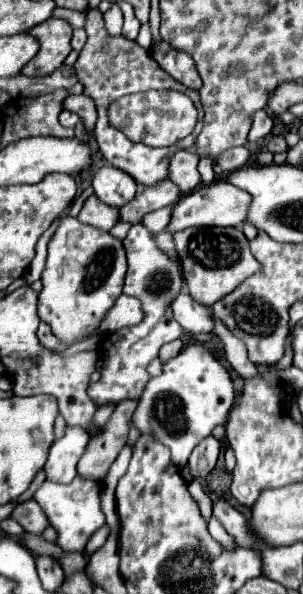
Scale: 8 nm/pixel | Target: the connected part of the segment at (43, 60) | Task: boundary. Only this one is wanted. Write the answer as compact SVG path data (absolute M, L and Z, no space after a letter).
M48 18L46 22L34 26L30 34L40 42L40 52L32 62L24 66L22 72L28 76L44 76L62 66L62 62L72 50L72 26L66 20Z

